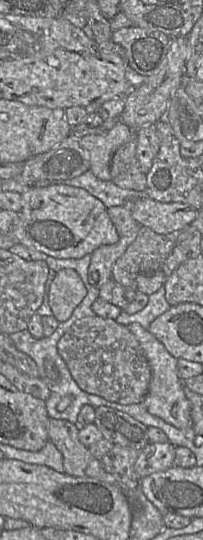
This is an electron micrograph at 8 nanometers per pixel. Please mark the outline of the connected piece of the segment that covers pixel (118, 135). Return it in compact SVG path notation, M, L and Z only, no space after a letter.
M118 122L102 135L85 135L78 138L80 145L88 152L91 171L98 179L111 181L110 162L114 152L128 142L135 132Z

